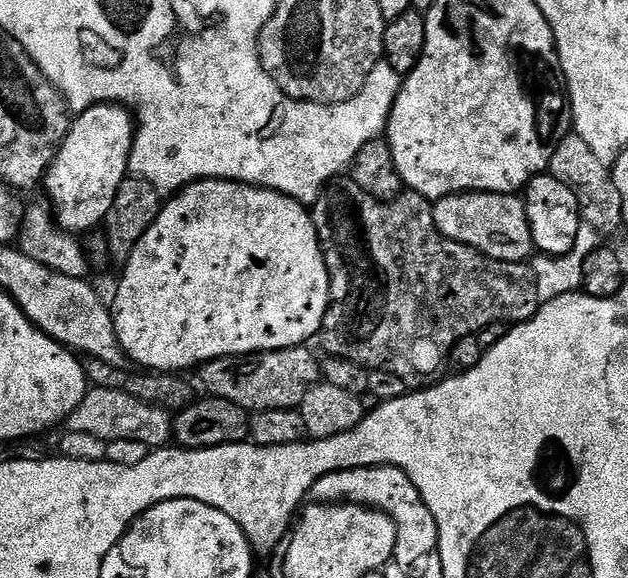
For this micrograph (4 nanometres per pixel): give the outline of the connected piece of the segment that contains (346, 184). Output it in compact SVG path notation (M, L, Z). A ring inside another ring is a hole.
M338 177L325 187L321 191L321 196L311 204L311 214L317 230L317 240L321 246L321 256L325 259L329 274L329 308L323 317L323 325L319 332L319 340L321 339L322 345L325 346L324 354L354 362L368 372L382 371L394 374L395 377L401 378L409 389L424 389L438 382L442 374L440 371L449 363L451 349L463 337L477 336L487 325L526 323L540 304L539 295L536 293L536 277L533 276L533 268L528 262L504 263L498 259L488 259L482 251L477 251L466 243L448 239L446 235L439 233L435 225L433 203L414 191L406 190L390 203L380 203L378 199L372 199L367 193L363 193L363 189L359 189L359 185L355 185L352 178Z

